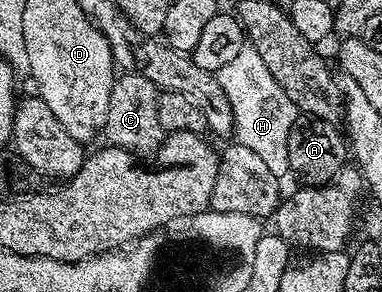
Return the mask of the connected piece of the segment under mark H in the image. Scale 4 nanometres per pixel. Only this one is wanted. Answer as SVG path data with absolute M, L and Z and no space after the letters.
M245 47L216 74L220 88L228 98L234 119L233 135L237 143L248 146L248 150L263 160L272 170L272 174L279 178L290 172L290 159L288 158L288 134L292 126L300 119L298 107L284 94L280 82L272 78L268 66L260 59L260 54L252 47Z

